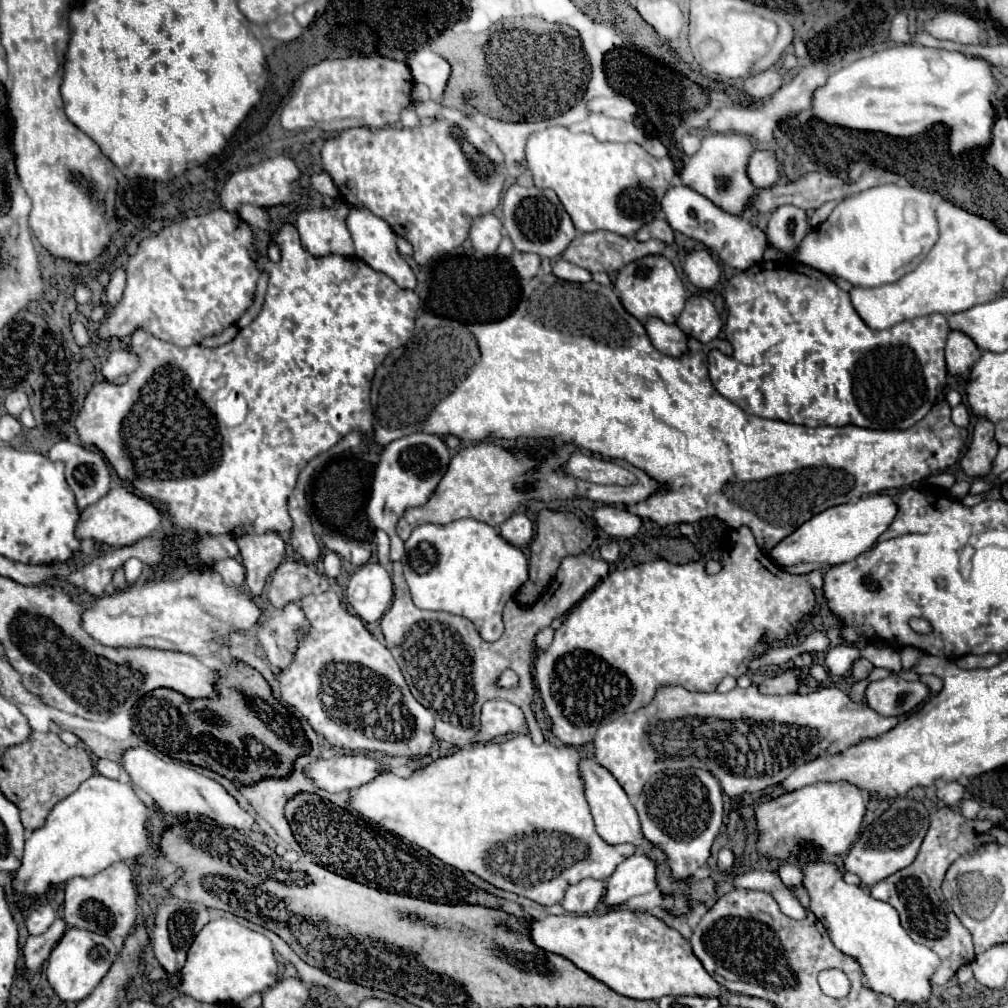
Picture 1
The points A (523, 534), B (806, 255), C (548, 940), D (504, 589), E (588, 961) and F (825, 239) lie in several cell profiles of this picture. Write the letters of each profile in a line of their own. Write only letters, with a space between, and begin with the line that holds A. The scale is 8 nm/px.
A
B F
C E
D

